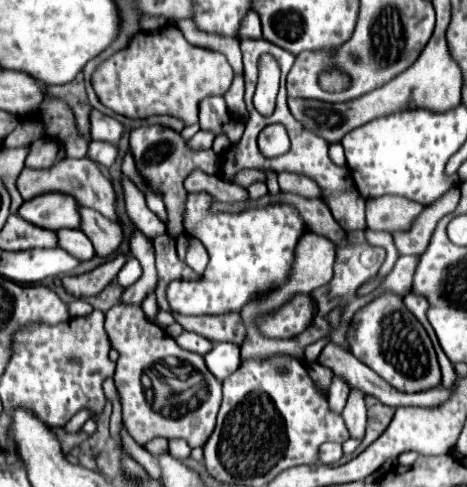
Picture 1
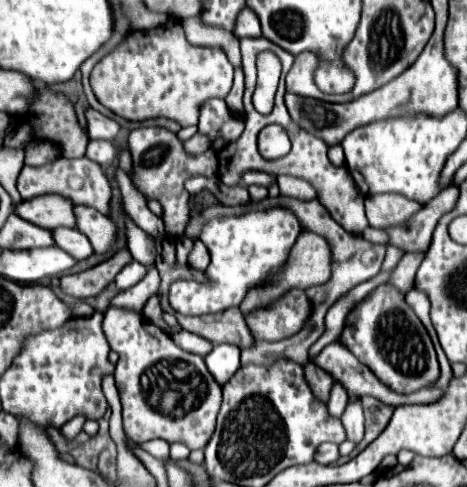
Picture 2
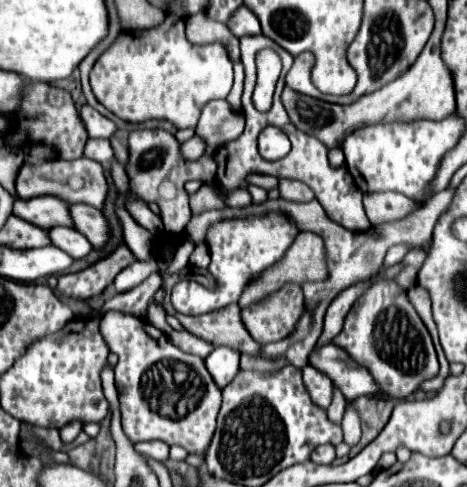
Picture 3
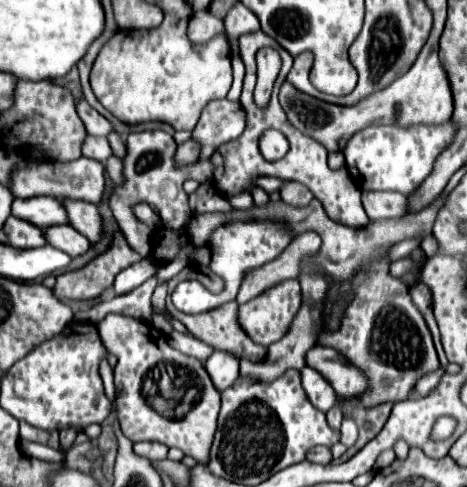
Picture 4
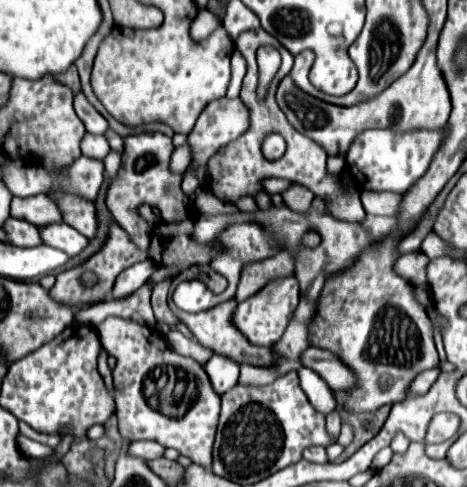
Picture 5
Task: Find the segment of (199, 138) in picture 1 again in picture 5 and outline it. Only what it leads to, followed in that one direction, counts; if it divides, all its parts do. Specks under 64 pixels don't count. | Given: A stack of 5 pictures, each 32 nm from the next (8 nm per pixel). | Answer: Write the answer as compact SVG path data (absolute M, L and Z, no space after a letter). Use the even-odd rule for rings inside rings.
M184 144L184 146L176 148L174 154L172 154L172 160L170 160L172 172L184 172L190 164L192 164L192 148L190 148L190 144Z

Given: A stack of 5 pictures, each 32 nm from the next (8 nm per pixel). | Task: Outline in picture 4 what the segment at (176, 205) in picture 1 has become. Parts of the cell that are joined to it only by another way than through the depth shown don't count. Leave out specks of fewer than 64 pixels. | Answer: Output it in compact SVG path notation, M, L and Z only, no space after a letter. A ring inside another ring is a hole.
M154 130L154 132L132 132L128 136L128 154L124 158L124 186L122 188L114 188L114 194L110 198L110 208L114 212L114 218L120 224L120 230L126 236L126 242L142 256L148 258L152 252L152 233L146 228L142 222L136 220L136 216L132 214L132 206L136 202L146 202L158 208L160 218L164 222L166 228L172 230L180 230L184 228L190 218L192 212L188 208L188 194L184 192L182 184L190 178L202 178L208 176L208 180L212 180L214 174L214 166L210 160L198 160L194 164L188 166L176 166L176 142L170 134L162 132L162 130Z

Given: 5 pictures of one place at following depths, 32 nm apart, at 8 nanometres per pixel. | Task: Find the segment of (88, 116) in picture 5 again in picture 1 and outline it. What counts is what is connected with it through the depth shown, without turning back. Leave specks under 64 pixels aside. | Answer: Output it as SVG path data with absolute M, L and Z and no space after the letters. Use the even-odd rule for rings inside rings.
M94 110L90 114L90 122L92 122L92 140L102 140L102 142L110 142L110 144L120 142L124 126L116 118Z

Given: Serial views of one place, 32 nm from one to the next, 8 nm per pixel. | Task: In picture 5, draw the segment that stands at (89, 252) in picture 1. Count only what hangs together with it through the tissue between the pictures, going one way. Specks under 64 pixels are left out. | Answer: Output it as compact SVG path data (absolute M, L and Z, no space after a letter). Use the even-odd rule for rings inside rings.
M50 224L48 228L40 228L40 236L44 236L44 244L62 250L68 256L76 256L88 246L88 238L68 224Z

